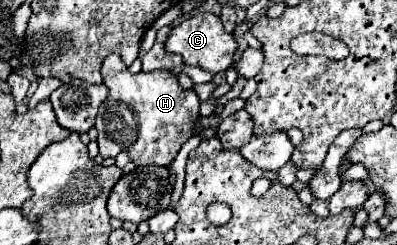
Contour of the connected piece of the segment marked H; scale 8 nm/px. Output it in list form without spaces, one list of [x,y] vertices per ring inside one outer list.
[[[109,55],[103,61],[101,75],[103,75],[103,83],[109,89],[109,97],[105,99],[105,103],[101,103],[97,123],[95,123],[95,129],[99,131],[99,137],[97,137],[99,155],[103,159],[107,159],[107,157],[117,157],[121,151],[125,151],[135,165],[155,165],[157,163],[159,167],[169,167],[173,163],[173,159],[177,157],[181,145],[189,137],[195,135],[193,127],[195,127],[195,121],[199,119],[197,93],[193,89],[183,89],[179,85],[177,75],[173,75],[171,71],[151,71],[151,73],[141,71],[137,75],[131,75],[119,55]]]

